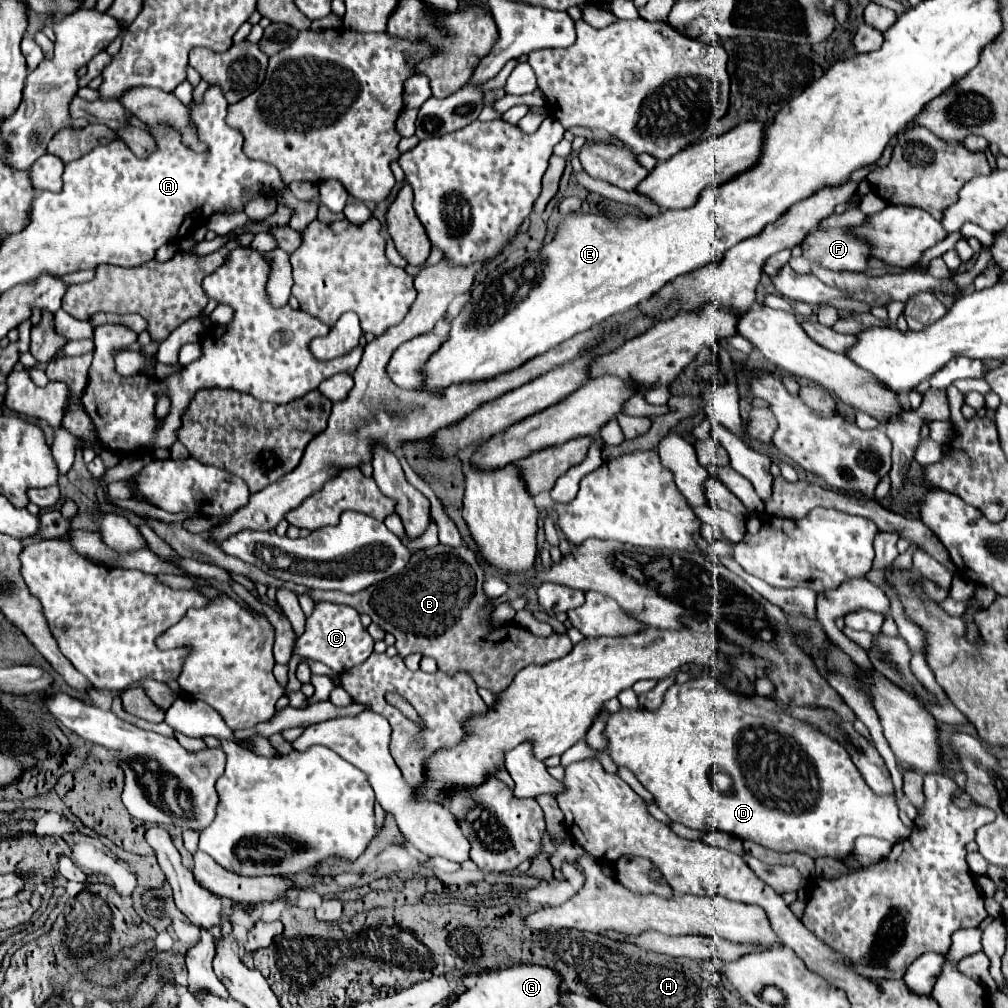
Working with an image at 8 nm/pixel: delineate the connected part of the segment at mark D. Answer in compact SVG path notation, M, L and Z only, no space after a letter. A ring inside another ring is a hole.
M703 676L699 680L689 680L685 684L673 684L663 698L663 704L653 710L621 710L613 716L607 718L605 722L605 732L607 736L607 752L609 758L617 764L617 766L625 766L629 768L635 778L645 786L645 790L649 790L657 802L657 806L673 820L679 822L687 828L693 830L701 830L701 832L711 832L711 830L721 830L727 834L733 834L741 840L751 840L763 848L775 850L775 852L803 852L807 856L811 856L813 860L817 858L835 858L835 860L843 860L855 846L855 840L859 836L875 836L875 838L883 838L889 840L891 844L897 844L901 840L907 838L909 830L905 828L905 824L899 820L899 810L897 810L897 802L895 796L877 796L875 792L871 792L871 788L865 784L865 780L861 778L861 774L857 774L857 768L853 766L853 762L849 762L845 750L841 750L841 746L837 742L833 742L831 738L825 738L825 734L817 734L817 730L813 730L813 726L805 726L805 722L797 722L795 718L789 718L787 714L783 716L775 706L771 698L763 698L763 696L751 696L751 698L743 698L731 690L727 690L725 686L721 686L717 682L717 678L713 676ZM717 770L723 770L725 774L729 774L733 778L733 792L721 796L717 792L717 788L713 786L713 774Z

